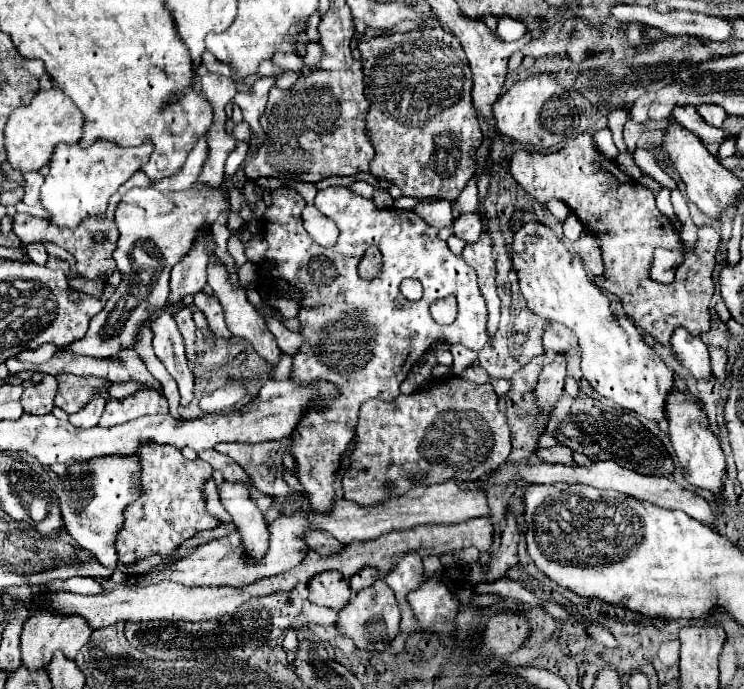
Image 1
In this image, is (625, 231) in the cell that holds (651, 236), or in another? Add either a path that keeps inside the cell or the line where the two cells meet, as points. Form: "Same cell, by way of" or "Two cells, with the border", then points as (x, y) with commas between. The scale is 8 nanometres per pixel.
Same cell, by way of (637, 234)

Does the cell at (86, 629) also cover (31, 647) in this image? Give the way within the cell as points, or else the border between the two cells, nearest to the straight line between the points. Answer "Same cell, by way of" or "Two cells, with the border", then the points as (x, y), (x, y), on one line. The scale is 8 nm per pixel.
Same cell, by way of (48, 641), (36, 643)

